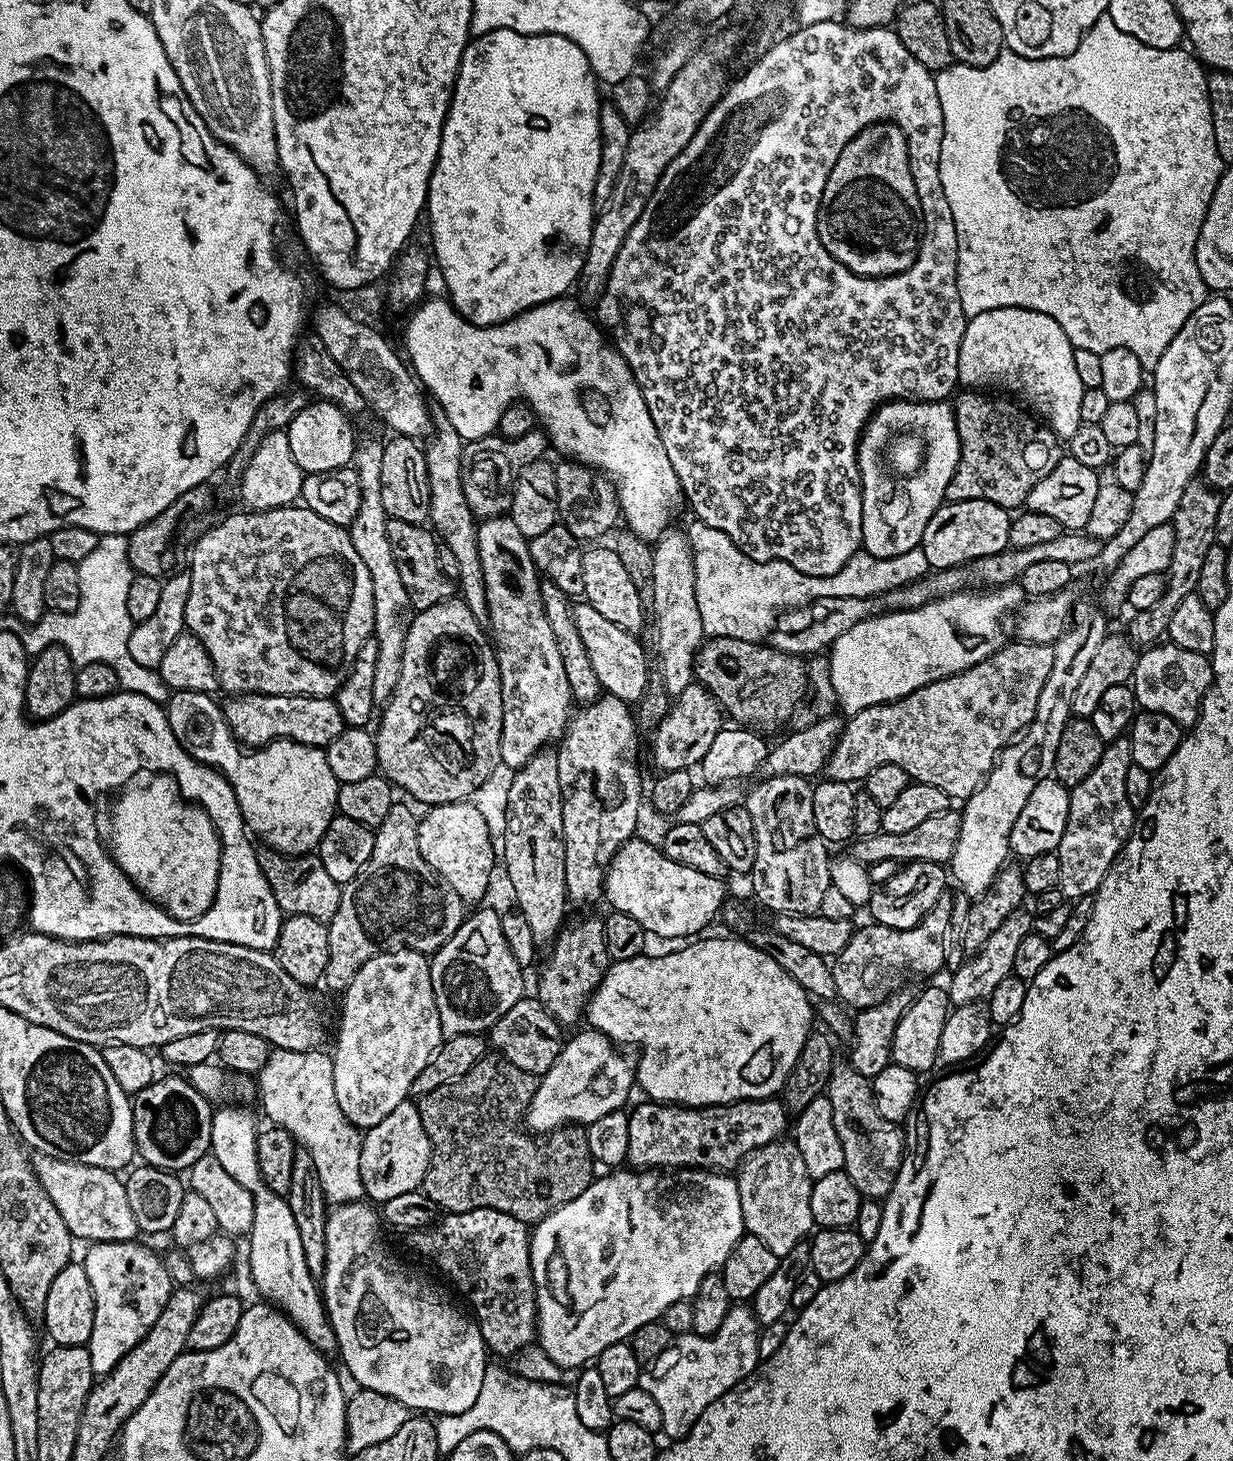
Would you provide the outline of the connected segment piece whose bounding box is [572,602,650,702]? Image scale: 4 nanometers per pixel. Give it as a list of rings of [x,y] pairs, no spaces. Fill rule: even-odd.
[[[580,602],[572,609],[574,625],[578,628],[578,635],[586,646],[586,653],[590,658],[590,666],[598,676],[598,682],[603,691],[609,696],[617,696],[619,700],[638,702],[649,691],[648,684],[648,656],[633,633],[622,630],[622,626],[614,626],[603,614],[598,614],[594,606]]]

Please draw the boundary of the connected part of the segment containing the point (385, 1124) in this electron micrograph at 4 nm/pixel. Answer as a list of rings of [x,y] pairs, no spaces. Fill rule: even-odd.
[[[402,1103],[381,1124],[367,1129],[361,1146],[361,1178],[368,1200],[383,1202],[398,1194],[417,1191],[423,1185],[432,1149],[424,1128],[413,1119],[417,1112],[415,1103]]]

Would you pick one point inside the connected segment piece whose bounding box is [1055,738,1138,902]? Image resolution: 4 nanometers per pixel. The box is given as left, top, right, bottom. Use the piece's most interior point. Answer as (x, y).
(1101, 819)

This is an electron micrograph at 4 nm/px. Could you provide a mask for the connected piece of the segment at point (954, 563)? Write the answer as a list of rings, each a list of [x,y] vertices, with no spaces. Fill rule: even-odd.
[[[953,500],[940,505],[940,509],[926,522],[920,547],[926,554],[930,569],[956,568],[986,555],[994,555],[1008,548],[1010,534],[1009,509],[985,500]]]

